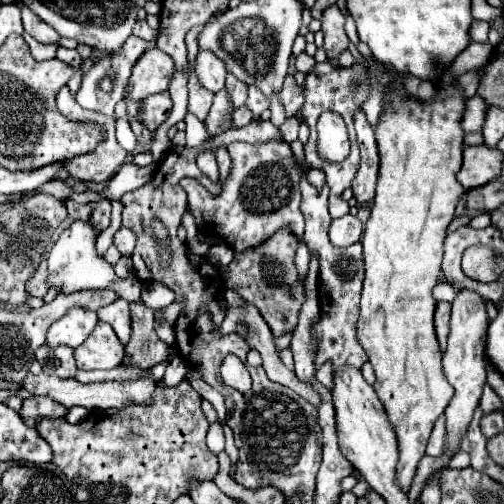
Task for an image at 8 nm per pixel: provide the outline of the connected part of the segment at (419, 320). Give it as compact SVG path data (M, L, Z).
M398 74L394 80L394 92L390 96L390 104L384 106L376 126L376 142L380 154L380 170L378 170L378 186L374 206L370 210L370 218L364 226L364 262L366 262L366 278L362 288L362 310L356 326L358 342L368 354L368 360L376 372L374 390L380 402L386 408L386 414L396 430L400 444L400 460L396 468L396 478L402 490L408 490L412 478L416 474L416 466L420 458L426 454L426 444L430 432L434 428L436 418L448 406L454 390L444 376L442 368L442 352L434 332L434 310L436 298L432 296L434 286L442 280L442 256L444 256L444 238L448 232L448 224L454 218L454 210L464 196L462 184L456 180L456 174L462 166L462 150L464 150L464 130L460 126L464 116L466 98L452 80L450 88L440 90L442 74L434 80L438 92L432 102L418 102L418 98L410 98L404 92L404 74Z

